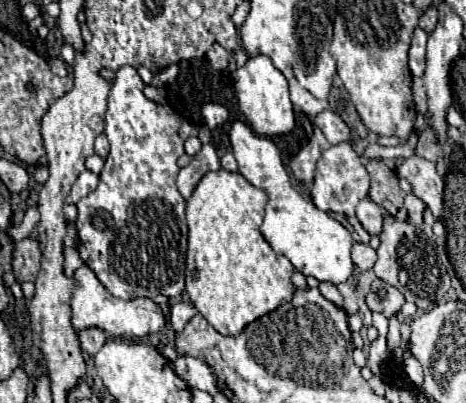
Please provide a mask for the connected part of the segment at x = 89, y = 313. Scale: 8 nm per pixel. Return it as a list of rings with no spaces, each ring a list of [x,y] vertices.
[[[82,264],[74,272],[74,280],[76,280],[76,290],[72,294],[72,326],[76,332],[90,328],[90,326],[98,326],[100,330],[104,330],[112,336],[144,338],[148,334],[162,332],[166,328],[168,320],[154,300],[150,300],[150,298],[132,298],[132,300],[114,298],[86,264]]]

